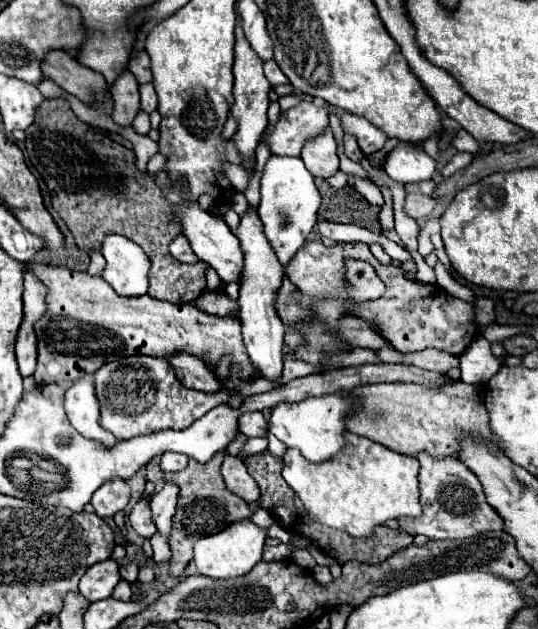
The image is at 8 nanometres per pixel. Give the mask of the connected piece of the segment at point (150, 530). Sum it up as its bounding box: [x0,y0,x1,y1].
[129,499,155,539]

